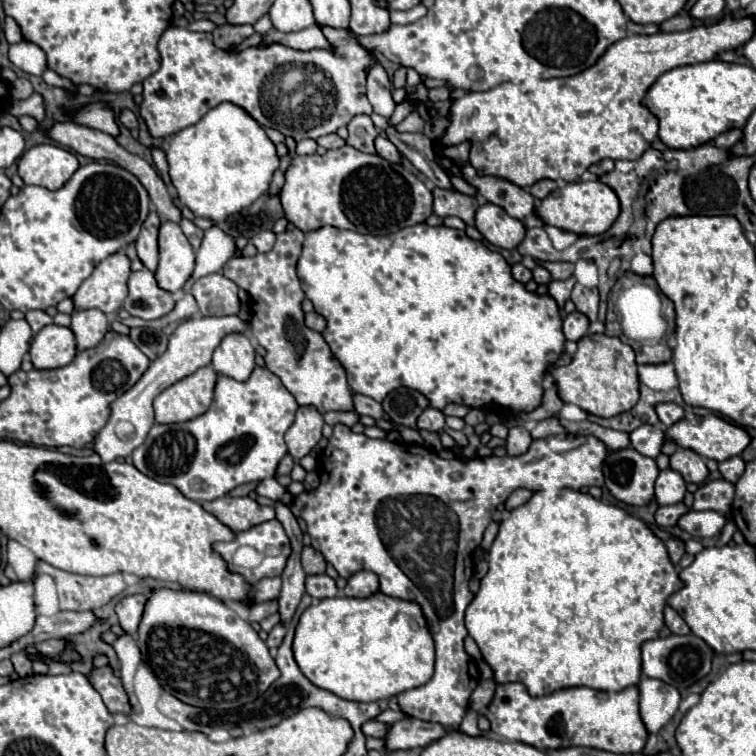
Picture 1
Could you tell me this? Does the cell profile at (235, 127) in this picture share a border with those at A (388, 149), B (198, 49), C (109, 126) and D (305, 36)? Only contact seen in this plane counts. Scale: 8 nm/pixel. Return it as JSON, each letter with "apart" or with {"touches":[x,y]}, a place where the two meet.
{"A":"apart","B":{"touches":[216,106]},"C":"apart","D":"apart"}

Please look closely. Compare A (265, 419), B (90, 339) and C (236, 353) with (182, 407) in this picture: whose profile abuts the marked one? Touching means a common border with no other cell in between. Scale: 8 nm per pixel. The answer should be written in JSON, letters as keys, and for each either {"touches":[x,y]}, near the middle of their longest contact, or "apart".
{"A":{"touches":[196,416]},"B":"apart","C":{"touches":[214,370]}}

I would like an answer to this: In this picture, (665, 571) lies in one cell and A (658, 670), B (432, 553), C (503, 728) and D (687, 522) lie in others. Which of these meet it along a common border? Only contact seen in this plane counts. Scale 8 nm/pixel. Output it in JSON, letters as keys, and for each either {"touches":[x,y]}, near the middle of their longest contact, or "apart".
{"A":{"touches":[640,653]},"B":{"touches":[556,488]},"C":{"touches":[564,687]},"D":"apart"}

